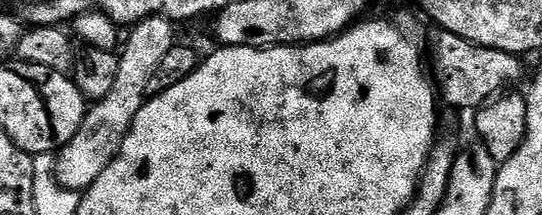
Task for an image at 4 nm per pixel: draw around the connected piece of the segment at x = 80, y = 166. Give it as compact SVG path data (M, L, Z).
M148 18L128 31L129 39L126 42L124 39L123 49L119 54L121 67L115 80L115 88L111 88L111 92L107 92L107 96L94 105L97 106L94 110L92 107L86 113L79 132L75 132L73 139L55 155L57 179L59 184L63 184L63 188L78 192L88 190L91 184L95 184L95 180L99 180L99 176L103 176L103 168L107 168L107 164L117 158L135 116L147 101L151 76L155 76L159 60L163 60L163 56L167 56L167 52L171 52L175 44L173 30L174 23L167 18Z

